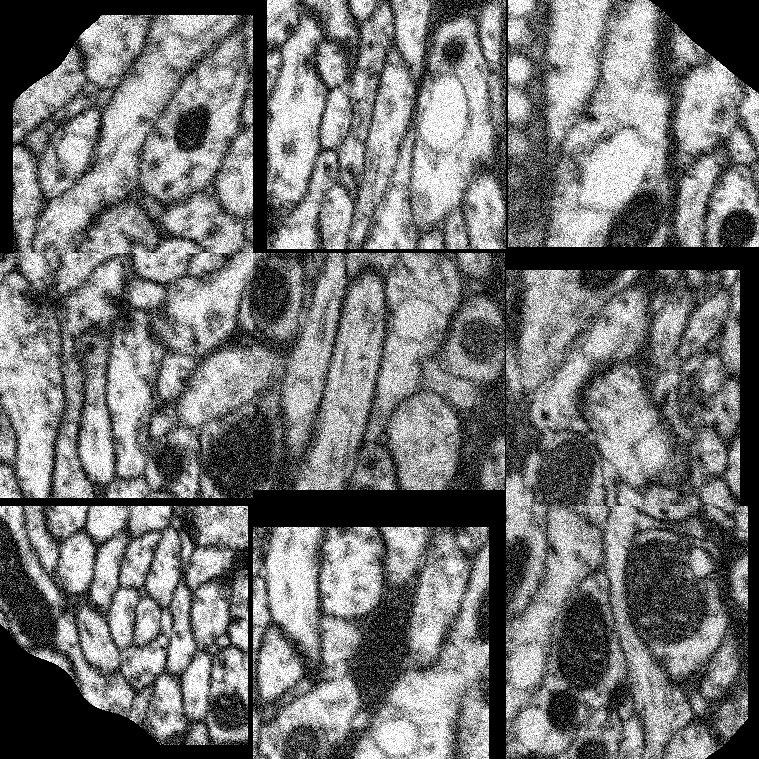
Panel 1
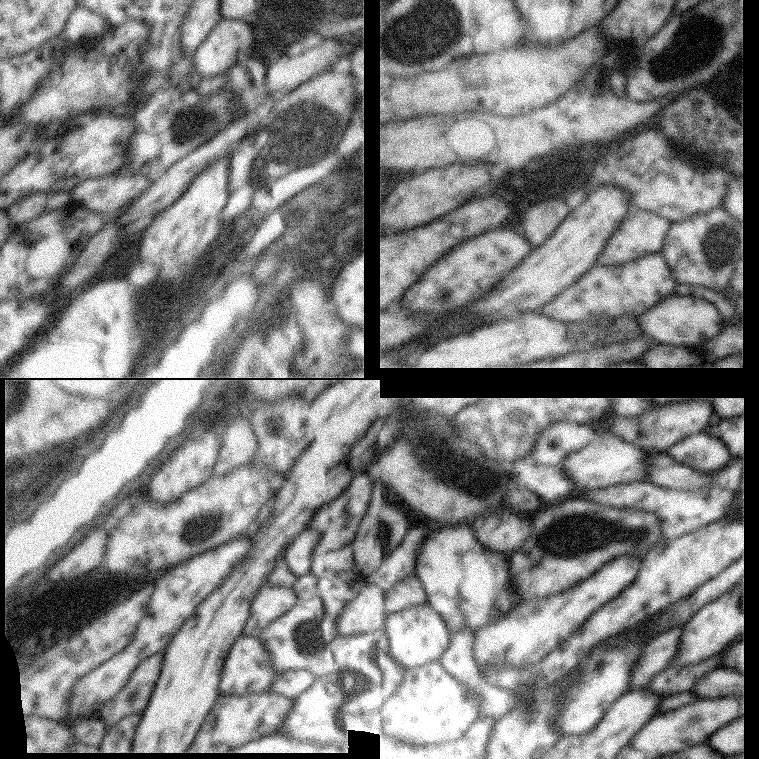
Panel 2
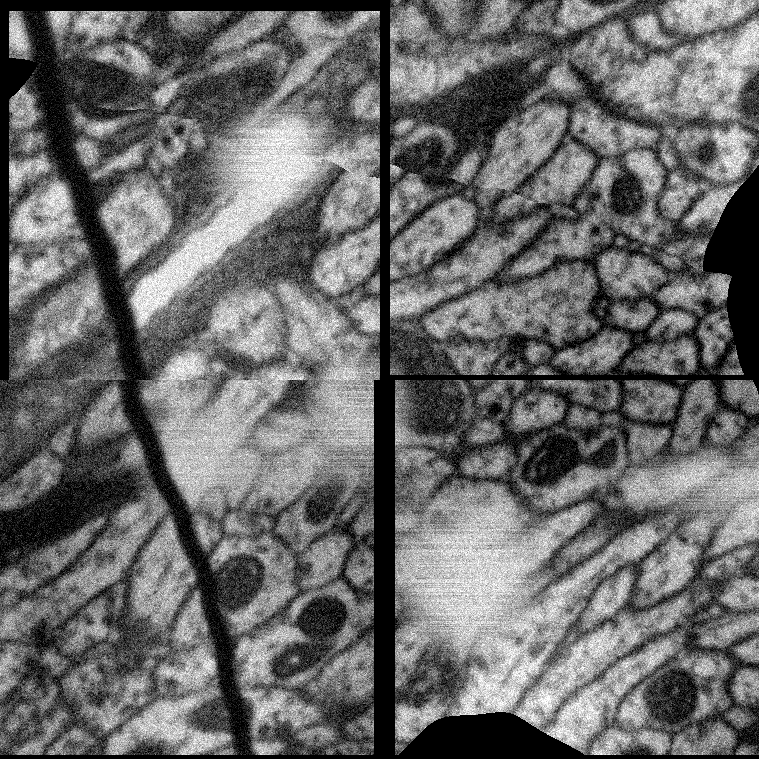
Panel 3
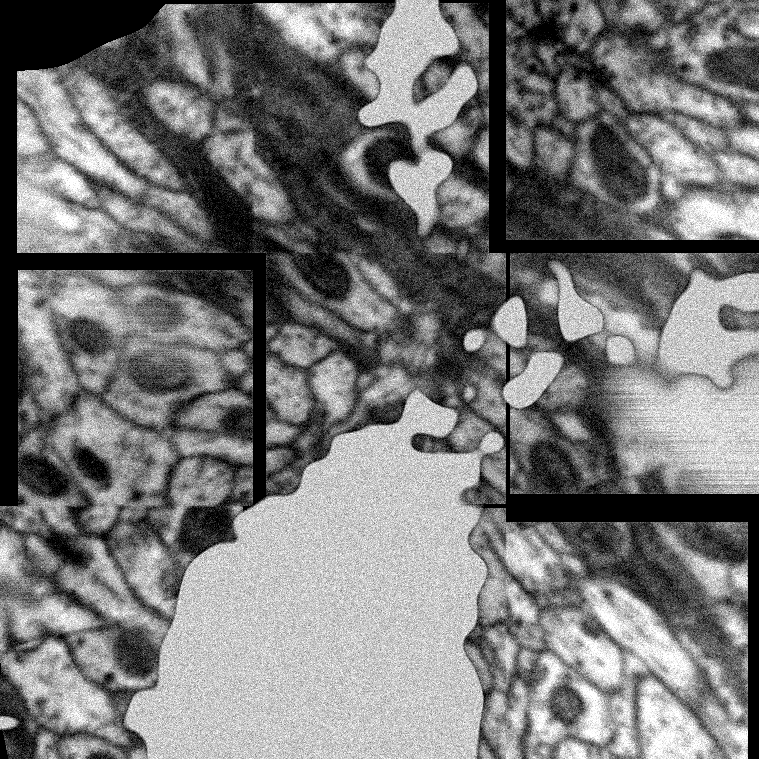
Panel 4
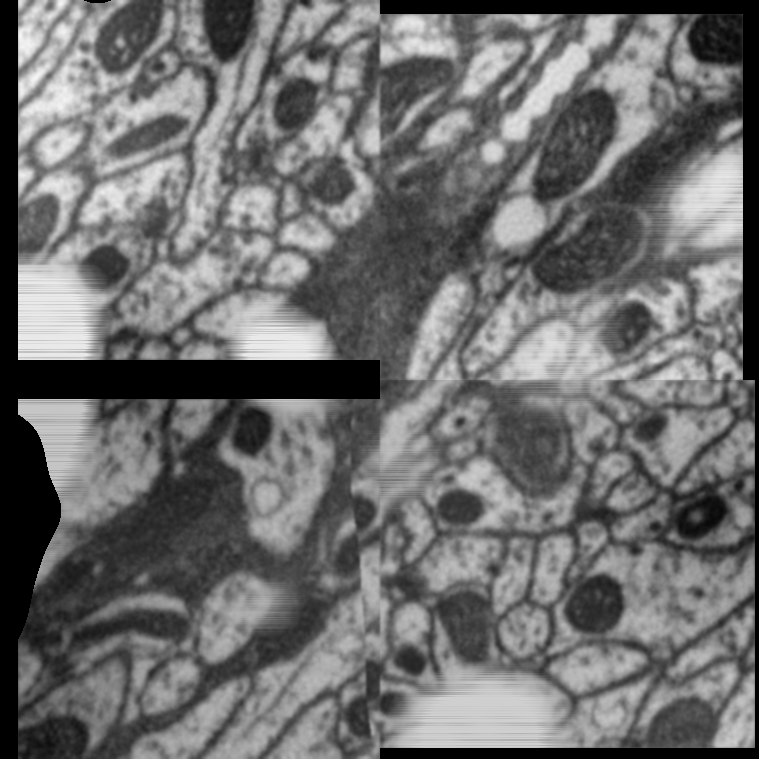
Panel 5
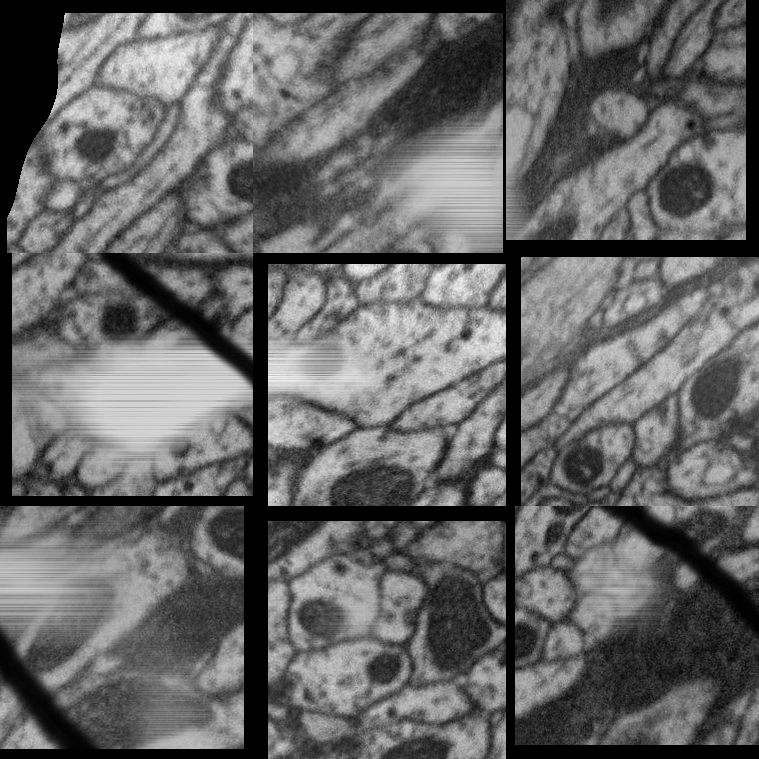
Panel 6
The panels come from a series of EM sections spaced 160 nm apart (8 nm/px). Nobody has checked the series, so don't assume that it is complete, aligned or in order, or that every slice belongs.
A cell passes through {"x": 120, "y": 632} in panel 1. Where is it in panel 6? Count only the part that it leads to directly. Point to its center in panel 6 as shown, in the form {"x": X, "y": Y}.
{"x": 191, "y": 447}

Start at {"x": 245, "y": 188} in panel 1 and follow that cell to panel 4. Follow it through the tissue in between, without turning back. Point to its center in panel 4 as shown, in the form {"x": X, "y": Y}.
{"x": 270, "y": 435}

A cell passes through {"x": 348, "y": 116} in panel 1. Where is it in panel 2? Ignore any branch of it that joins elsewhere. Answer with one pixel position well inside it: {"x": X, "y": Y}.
{"x": 274, "y": 602}

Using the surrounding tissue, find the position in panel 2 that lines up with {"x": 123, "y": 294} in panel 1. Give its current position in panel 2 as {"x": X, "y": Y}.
{"x": 474, "y": 637}

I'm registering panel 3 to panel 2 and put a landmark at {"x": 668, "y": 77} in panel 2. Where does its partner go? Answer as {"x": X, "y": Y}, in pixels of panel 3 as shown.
{"x": 593, "y": 0}

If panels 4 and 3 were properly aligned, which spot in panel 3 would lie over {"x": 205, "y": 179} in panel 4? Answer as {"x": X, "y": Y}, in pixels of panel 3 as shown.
{"x": 101, "y": 493}

